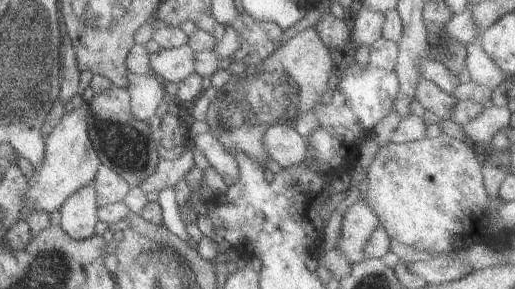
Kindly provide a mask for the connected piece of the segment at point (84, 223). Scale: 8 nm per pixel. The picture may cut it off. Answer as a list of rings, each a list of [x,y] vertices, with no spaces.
[[[91,185],[74,191],[59,207],[59,225],[71,239],[82,240],[94,234],[96,211],[95,191]]]

